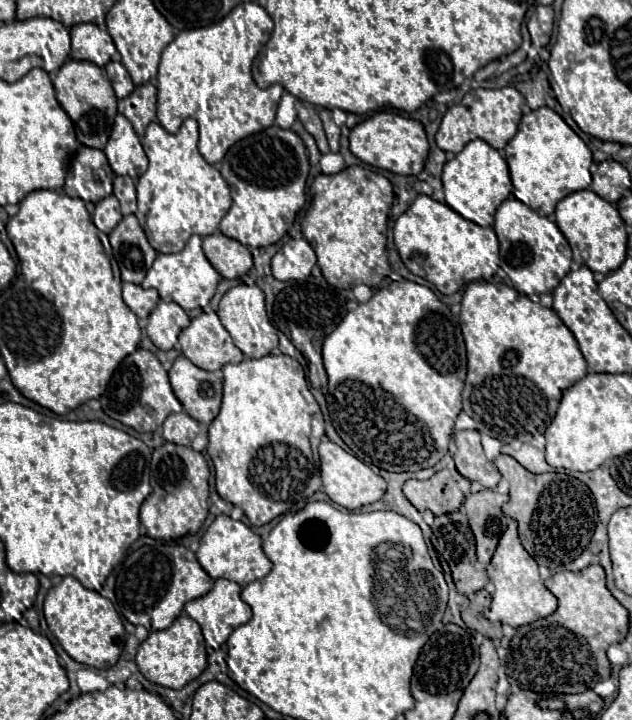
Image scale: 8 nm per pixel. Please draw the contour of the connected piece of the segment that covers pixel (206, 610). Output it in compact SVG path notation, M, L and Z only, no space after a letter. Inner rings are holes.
M217 579L213 589L207 595L193 599L185 605L185 613L199 623L205 643L213 649L219 649L239 625L243 625L251 619L251 607L241 601L241 587L229 579Z

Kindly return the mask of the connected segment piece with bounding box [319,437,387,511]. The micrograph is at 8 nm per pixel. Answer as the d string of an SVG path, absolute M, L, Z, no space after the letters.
M327 437L321 439L319 445L319 459L321 459L321 481L323 481L323 491L331 497L331 501L335 501L337 505L345 507L345 509L359 509L363 505L369 505L373 501L379 501L385 491L387 491L387 483L381 475L373 473L363 461L359 461L355 455L347 453L345 449L341 449L339 445L335 445L333 441L329 441Z

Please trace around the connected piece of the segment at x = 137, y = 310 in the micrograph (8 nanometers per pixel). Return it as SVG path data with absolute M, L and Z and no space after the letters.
M123 283L123 301L137 317L147 319L159 301L159 293L155 293L155 289L143 289L135 283Z

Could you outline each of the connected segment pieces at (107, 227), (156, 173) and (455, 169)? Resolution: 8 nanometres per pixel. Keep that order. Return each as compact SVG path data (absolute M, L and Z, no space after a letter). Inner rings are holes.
M107 195L105 199L97 201L95 205L95 213L93 213L93 223L103 231L103 233L111 233L111 229L123 219L121 211L119 211L119 201L115 195Z
M185 119L177 133L167 133L159 123L151 123L141 139L149 157L147 171L137 183L137 219L159 253L179 253L191 235L211 235L231 207L231 191L221 173L209 165L199 149L199 131L195 119Z
M483 139L469 141L461 153L457 153L453 159L449 159L443 167L443 191L445 191L445 203L457 211L461 217L481 225L491 227L495 219L497 207L511 195L513 185L509 177L509 167L503 155L493 149Z

